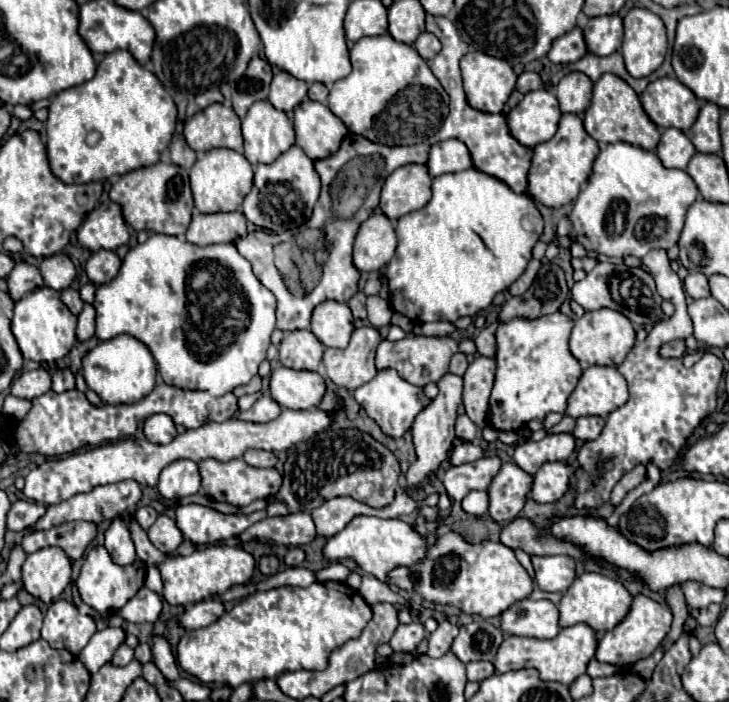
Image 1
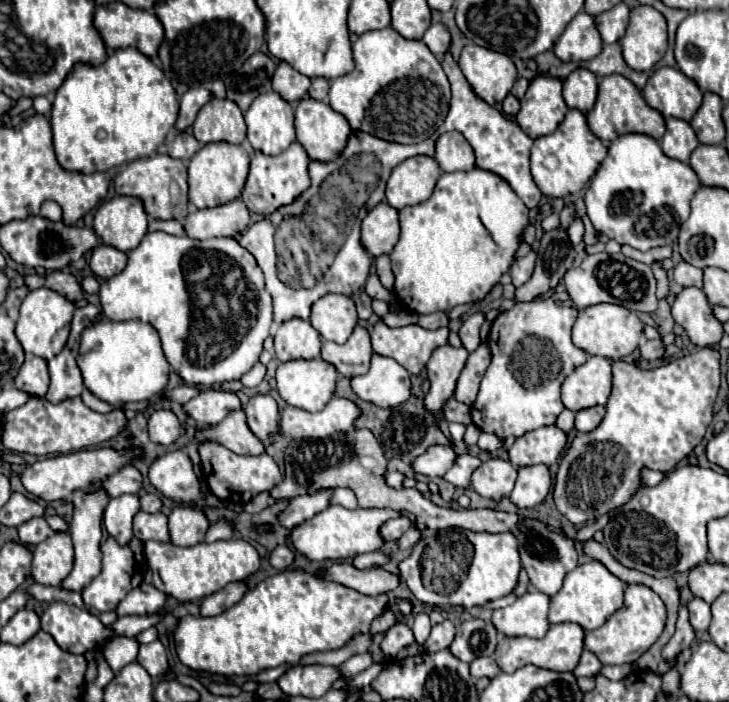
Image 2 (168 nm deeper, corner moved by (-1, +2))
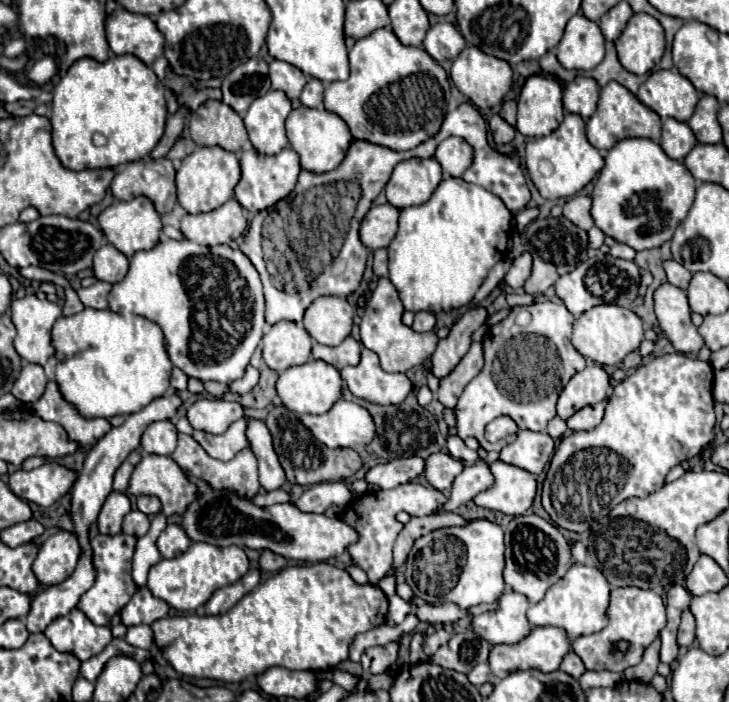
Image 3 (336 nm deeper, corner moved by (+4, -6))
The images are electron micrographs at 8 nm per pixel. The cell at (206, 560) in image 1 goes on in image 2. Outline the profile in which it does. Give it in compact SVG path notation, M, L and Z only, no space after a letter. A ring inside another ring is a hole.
M149 540L143 544L143 552L153 574L161 578L161 582L153 582L153 586L179 602L195 602L225 588L229 582L241 582L259 570L259 554L245 540L217 540L213 544L201 542L195 546Z

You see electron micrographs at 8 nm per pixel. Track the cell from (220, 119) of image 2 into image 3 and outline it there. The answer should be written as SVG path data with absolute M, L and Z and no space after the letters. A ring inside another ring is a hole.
M218 100L204 102L190 116L190 136L198 146L220 146L236 152L248 140L242 118Z

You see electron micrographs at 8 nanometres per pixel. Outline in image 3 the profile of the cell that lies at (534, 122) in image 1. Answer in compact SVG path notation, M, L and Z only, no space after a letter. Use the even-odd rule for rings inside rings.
M534 74L522 86L518 96L516 130L528 138L552 134L564 120L562 84L554 76Z

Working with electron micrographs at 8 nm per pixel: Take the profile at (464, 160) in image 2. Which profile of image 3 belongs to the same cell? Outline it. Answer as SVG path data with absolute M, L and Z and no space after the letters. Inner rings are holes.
M456 136L446 138L436 150L436 160L440 162L442 170L454 178L464 174L464 170L472 164L472 156L474 156L472 146L464 138Z

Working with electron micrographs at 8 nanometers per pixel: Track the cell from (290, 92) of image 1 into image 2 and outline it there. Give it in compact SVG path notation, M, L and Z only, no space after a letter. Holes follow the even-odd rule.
M281 62L273 74L273 90L289 104L301 100L307 94L309 84L311 80L293 70L287 62Z

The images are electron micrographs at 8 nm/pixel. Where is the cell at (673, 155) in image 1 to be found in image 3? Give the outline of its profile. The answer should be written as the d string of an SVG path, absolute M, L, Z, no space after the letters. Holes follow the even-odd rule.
M666 118L662 124L662 148L674 160L684 160L684 156L696 146L696 138L686 122Z

